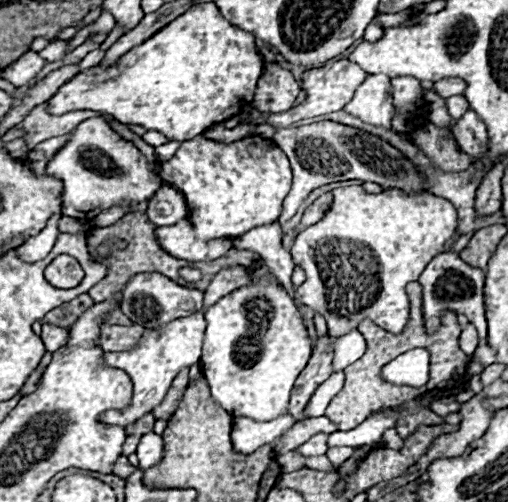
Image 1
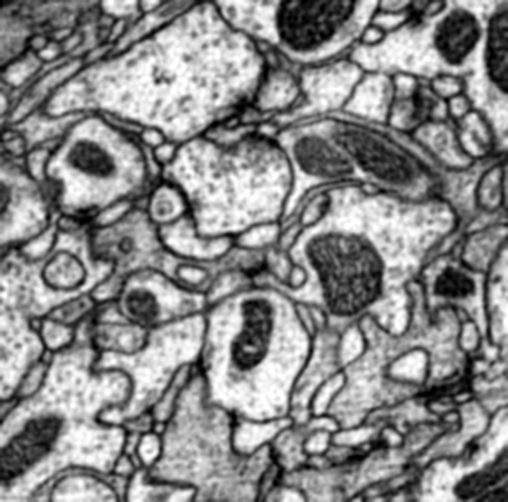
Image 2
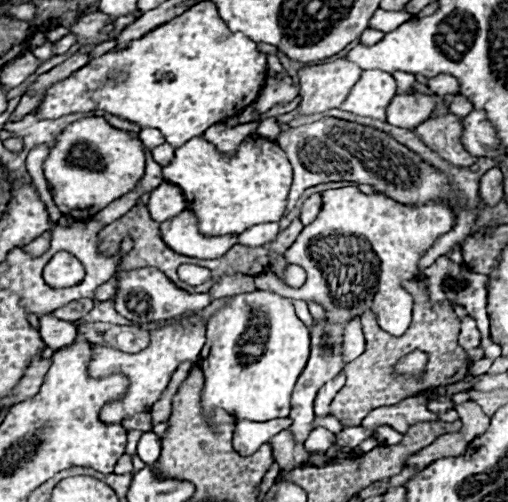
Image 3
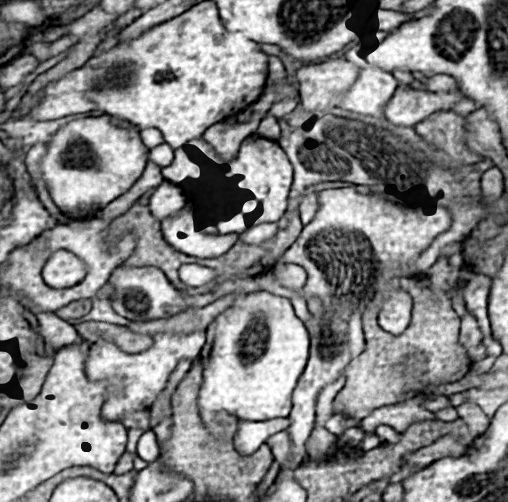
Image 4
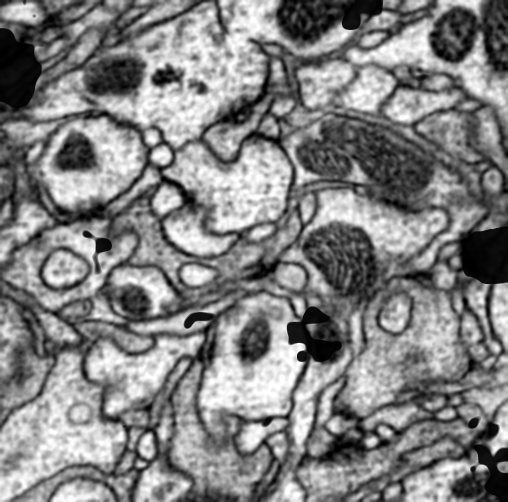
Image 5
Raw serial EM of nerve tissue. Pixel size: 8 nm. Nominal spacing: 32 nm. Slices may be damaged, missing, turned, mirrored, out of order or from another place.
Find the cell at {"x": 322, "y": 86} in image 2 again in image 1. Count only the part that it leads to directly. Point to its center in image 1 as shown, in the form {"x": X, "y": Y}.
{"x": 329, "y": 89}

